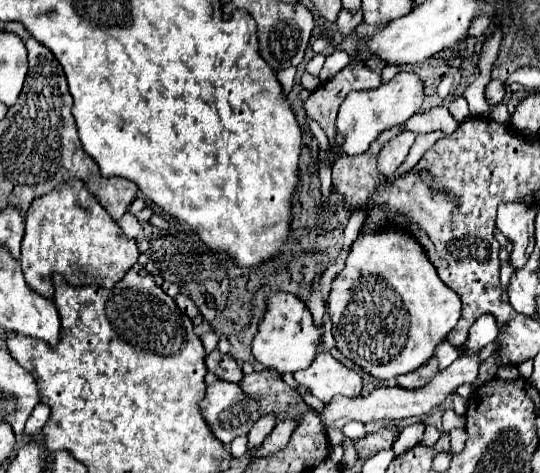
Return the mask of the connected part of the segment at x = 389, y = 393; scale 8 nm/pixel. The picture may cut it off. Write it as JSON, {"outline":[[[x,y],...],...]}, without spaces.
{"outline":[[[477,354],[461,356],[449,368],[437,372],[435,378],[419,390],[407,390],[407,388],[401,388],[401,386],[393,386],[393,388],[375,388],[369,396],[357,396],[357,398],[335,396],[335,400],[331,400],[323,406],[321,420],[327,428],[343,428],[351,420],[367,424],[367,422],[375,422],[375,420],[383,420],[383,418],[391,418],[391,420],[419,418],[421,414],[429,414],[433,406],[441,404],[449,394],[453,394],[459,384],[463,384],[463,382],[473,384],[475,378],[477,378],[479,364],[481,364],[481,360],[479,360]]]}

